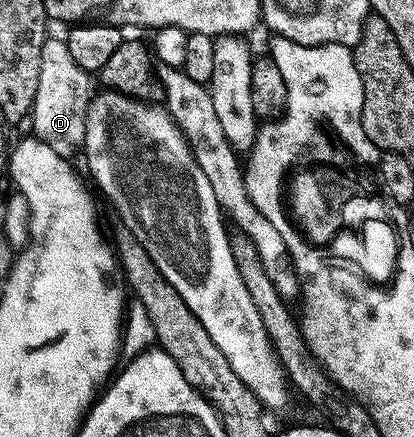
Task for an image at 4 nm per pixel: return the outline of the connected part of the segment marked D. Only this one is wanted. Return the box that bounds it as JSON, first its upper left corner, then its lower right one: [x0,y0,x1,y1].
[29,38,93,158]

